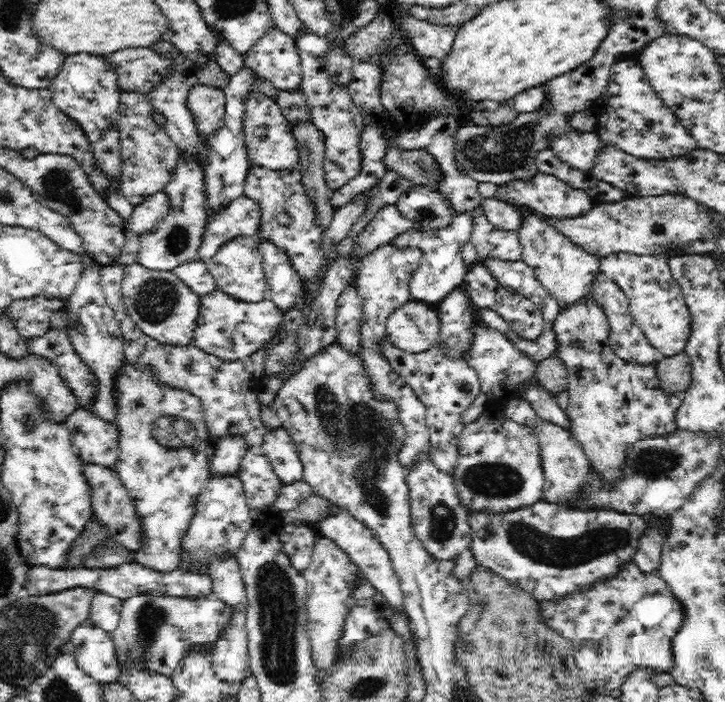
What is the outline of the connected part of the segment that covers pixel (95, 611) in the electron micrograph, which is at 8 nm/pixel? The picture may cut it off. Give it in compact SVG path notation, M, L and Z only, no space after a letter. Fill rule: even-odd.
M96 592L90 608L89 623L112 634L118 626L122 604L121 599Z

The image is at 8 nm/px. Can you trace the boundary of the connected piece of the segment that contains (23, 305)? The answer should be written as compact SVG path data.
M36 295L32 298L23 298L12 302L5 310L5 316L8 317L8 321L13 322L13 327L17 330L17 333L28 342L33 338L47 334L51 330L50 318L52 318L52 312L58 312L58 310L64 308L67 308L66 300Z

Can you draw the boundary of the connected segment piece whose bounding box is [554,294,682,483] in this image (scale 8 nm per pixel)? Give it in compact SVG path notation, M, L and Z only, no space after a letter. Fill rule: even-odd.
M592 294L582 304L568 308L562 306L555 321L554 335L559 341L555 356L562 360L569 374L569 385L566 390L569 394L569 403L565 411L569 418L570 431L580 441L589 463L594 463L599 476L611 483L621 475L621 466L630 443L642 438L662 437L677 429L676 421L673 419L682 401L673 393L648 386L650 380L656 377L656 362L627 362L612 350L608 342L608 335L611 333L609 320Z

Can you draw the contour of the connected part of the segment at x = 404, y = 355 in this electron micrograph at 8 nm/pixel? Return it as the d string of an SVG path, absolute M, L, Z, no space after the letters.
M386 336L386 340L382 342L382 349L384 355L390 359L395 372L405 377L408 386L414 389L425 406L431 446L428 456L441 471L451 474L456 468L460 434L465 427L462 423L462 412L470 408L472 402L478 398L478 394L482 393L476 371L464 360L444 356L437 344L423 353L409 353L396 348Z

